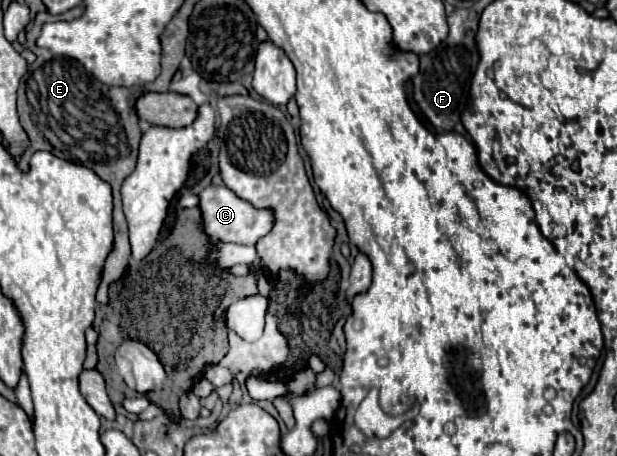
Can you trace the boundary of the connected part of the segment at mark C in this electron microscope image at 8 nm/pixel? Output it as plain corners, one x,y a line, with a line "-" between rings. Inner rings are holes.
208,186
200,192
200,208
204,218
204,230
210,238
234,244
256,244
262,236
266,236
274,226
274,210
272,208
256,208
250,202
238,198
226,186

